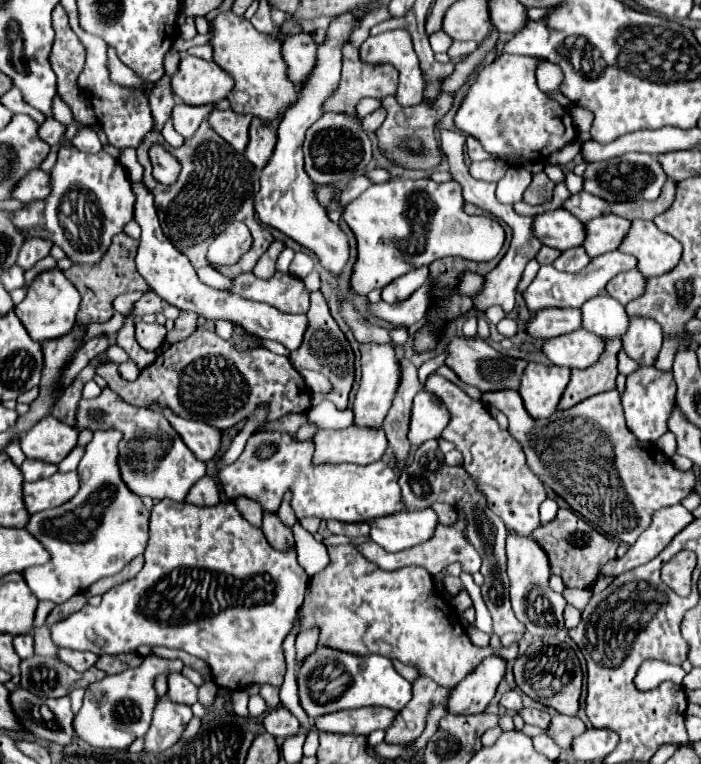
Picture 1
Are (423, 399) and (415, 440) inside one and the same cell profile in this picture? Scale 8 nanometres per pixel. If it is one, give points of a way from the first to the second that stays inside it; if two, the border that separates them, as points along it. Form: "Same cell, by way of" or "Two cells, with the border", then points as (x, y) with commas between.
Same cell, by way of (419, 420)

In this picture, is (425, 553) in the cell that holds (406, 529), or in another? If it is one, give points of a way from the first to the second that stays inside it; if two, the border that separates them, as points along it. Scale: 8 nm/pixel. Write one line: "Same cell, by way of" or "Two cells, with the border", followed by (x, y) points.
Two cells, with the border (371, 541), (379, 544), (388, 552), (401, 552), (431, 540), (439, 524)

